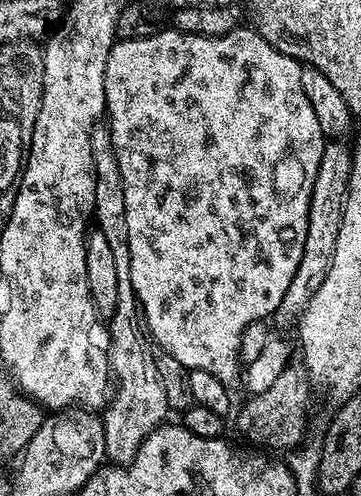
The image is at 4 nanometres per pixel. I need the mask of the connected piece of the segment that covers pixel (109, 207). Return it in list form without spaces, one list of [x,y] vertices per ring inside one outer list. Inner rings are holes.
[[[97,125],[92,130],[92,152],[96,174],[94,223],[99,231],[106,233],[106,241],[114,252],[114,262],[118,269],[118,303],[111,319],[106,323],[108,329],[106,350],[110,375],[114,380],[114,390],[102,415],[104,453],[113,464],[127,465],[136,456],[136,451],[142,445],[142,441],[146,441],[148,434],[169,418],[170,408],[166,401],[166,393],[162,389],[162,381],[158,377],[155,354],[151,350],[148,352],[149,340],[142,330],[142,312],[136,302],[134,289],[130,285],[126,193],[122,193],[122,177],[116,154],[112,152],[112,134],[108,132],[107,126]]]

